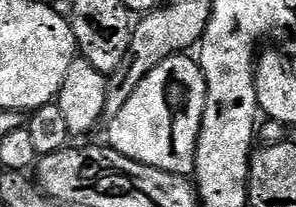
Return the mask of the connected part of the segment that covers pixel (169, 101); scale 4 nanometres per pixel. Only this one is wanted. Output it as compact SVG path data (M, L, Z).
M185 53L172 55L139 81L127 105L108 120L108 146L131 161L172 175L189 177L196 172L197 142L205 112L205 75L200 62L189 57Z

